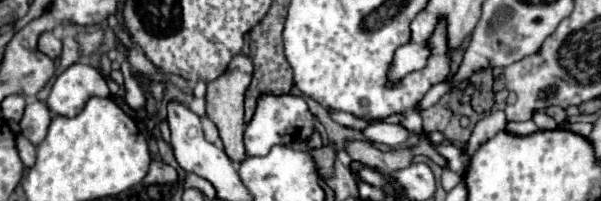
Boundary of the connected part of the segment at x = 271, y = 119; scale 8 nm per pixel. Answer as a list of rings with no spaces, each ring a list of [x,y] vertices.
[[[262,96],[250,124],[244,132],[246,156],[264,156],[276,144],[286,142],[306,142],[314,134],[314,116],[310,114],[306,102],[300,96]]]

